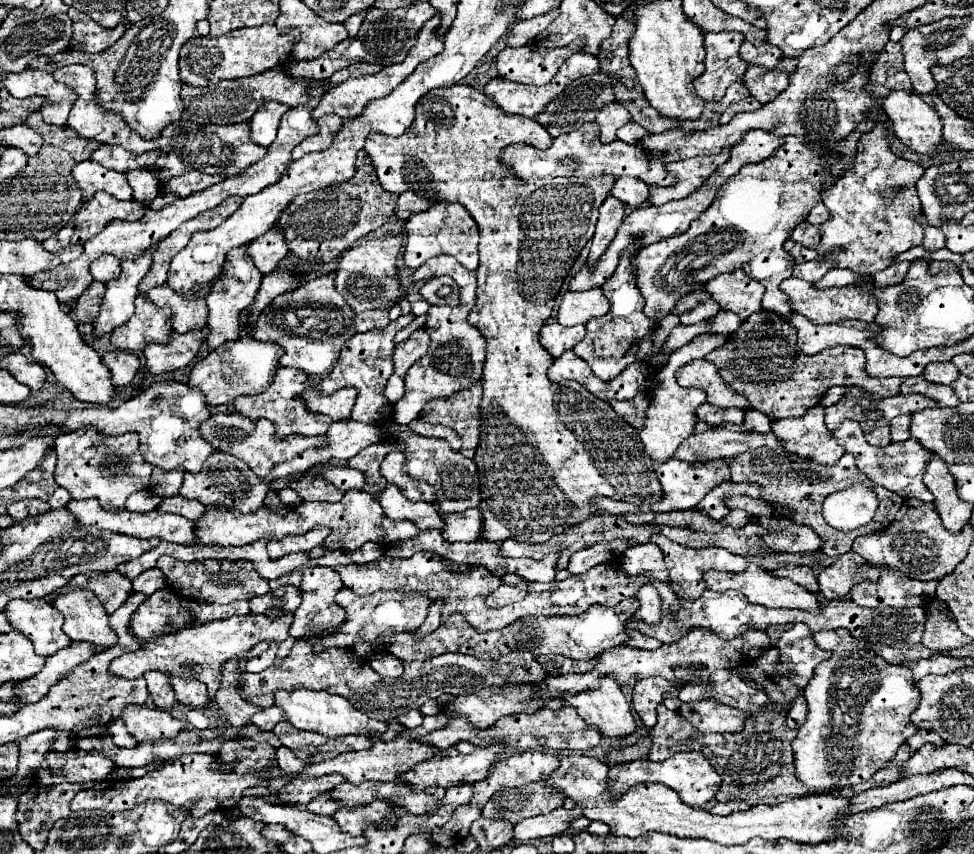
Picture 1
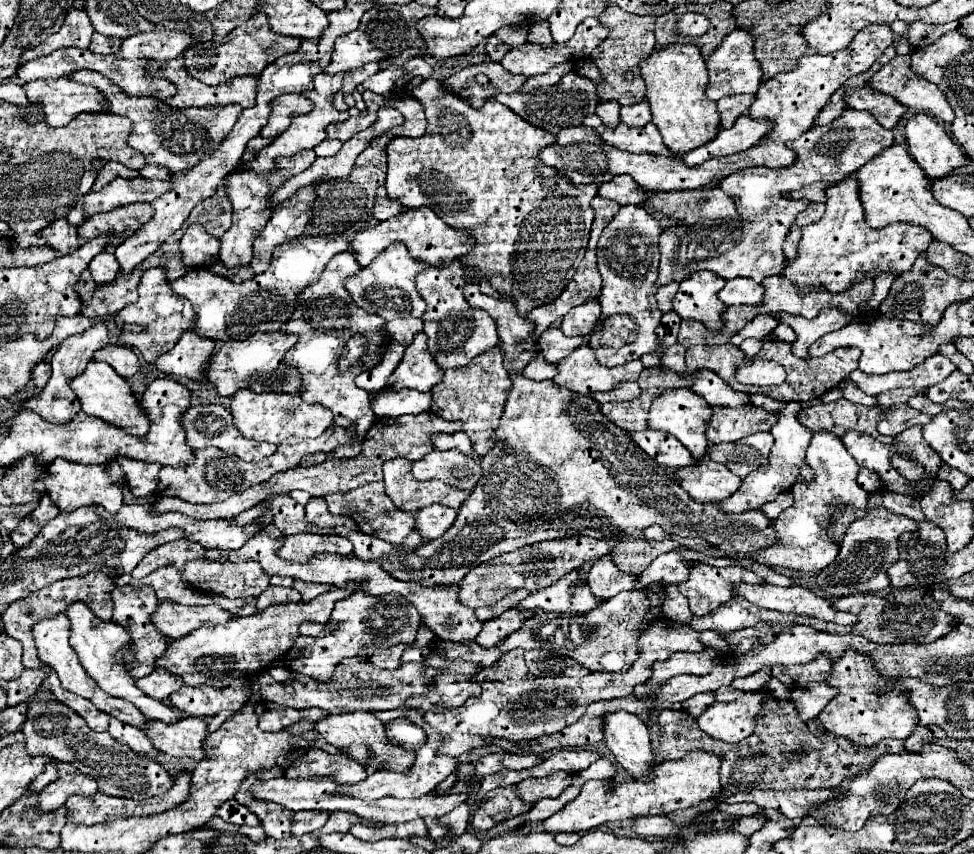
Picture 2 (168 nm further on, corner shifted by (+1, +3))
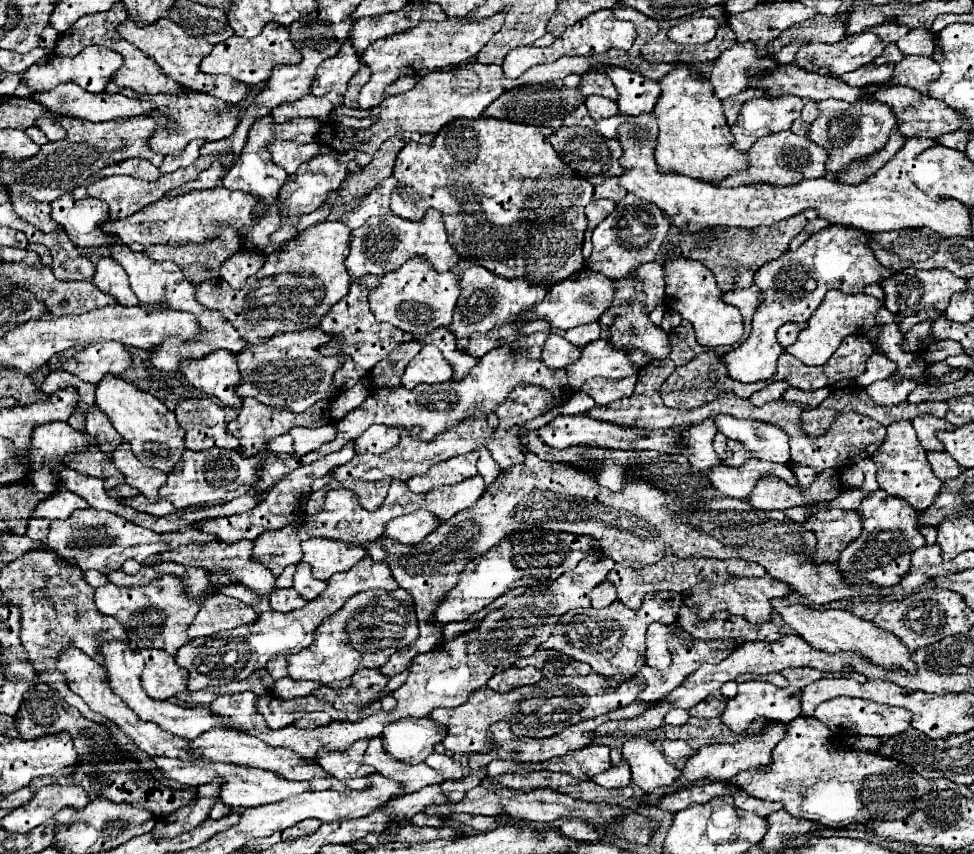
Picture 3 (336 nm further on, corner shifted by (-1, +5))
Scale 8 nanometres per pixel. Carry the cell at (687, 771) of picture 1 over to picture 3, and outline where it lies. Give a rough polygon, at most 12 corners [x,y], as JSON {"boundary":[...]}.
{"boundary":[[770,723],[736,743],[704,745],[682,777],[642,797],[662,795],[698,781],[726,781],[738,771],[768,767],[772,749],[786,735]]}

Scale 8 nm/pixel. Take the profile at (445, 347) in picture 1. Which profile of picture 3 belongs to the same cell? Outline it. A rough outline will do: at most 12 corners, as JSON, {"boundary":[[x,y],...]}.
{"boundary":[[468,259],[448,327],[458,347],[534,307],[550,287],[498,277]]}

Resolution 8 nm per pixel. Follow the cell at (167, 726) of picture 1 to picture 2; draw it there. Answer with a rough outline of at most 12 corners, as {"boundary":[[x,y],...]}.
{"boundary":[[146,719],[142,731],[170,757],[204,757],[206,723]]}

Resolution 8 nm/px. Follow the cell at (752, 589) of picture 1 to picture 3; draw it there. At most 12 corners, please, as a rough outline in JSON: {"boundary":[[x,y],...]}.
{"boundary":[[772,599],[800,637],[826,653],[916,675],[912,651],[850,611]]}

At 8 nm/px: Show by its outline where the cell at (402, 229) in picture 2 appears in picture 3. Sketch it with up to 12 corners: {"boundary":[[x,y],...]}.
{"boundary":[[440,211],[392,213],[352,231],[352,279],[382,277],[412,257],[436,271],[460,261]]}

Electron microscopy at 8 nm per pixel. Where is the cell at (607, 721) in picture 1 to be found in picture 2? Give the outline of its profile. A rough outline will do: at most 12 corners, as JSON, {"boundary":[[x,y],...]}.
{"boundary":[[606,713],[604,741],[634,779],[654,765],[648,729],[634,713]]}

